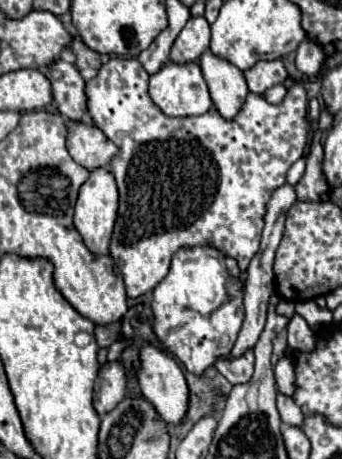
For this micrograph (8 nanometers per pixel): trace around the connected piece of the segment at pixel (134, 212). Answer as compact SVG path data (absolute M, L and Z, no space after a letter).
M111 58L107 64L103 64L97 70L97 76L91 78L85 84L85 98L87 98L87 114L91 116L91 120L105 132L105 136L109 140L113 140L119 146L119 154L113 156L113 162L109 162L109 170L117 180L119 186L119 216L115 222L115 232L113 232L113 240L111 240L111 248L109 254L113 256L123 280L125 280L125 290L129 298L139 298L145 292L153 290L165 276L169 270L169 262L173 258L173 252L177 252L179 248L185 246L201 246L201 244L209 244L219 248L221 252L225 252L227 256L235 258L239 262L239 268L243 270L243 278L245 278L245 268L249 266L253 254L257 254L257 246L261 242L261 230L263 230L263 216L265 216L265 206L269 202L269 194L273 194L273 190L277 190L277 186L287 184L285 176L287 170L293 166L293 162L297 162L297 158L303 156L305 146L307 146L307 138L309 138L309 122L307 122L307 92L303 88L303 84L293 84L291 88L287 88L287 94L283 98L281 104L269 104L263 96L259 94L247 94L245 104L241 106L241 110L237 112L237 116L233 120L225 120L219 110L215 106L211 106L209 112L201 114L201 116L189 116L189 118L169 118L167 114L161 114L161 110L157 110L155 102L149 98L147 92L147 80L149 74L145 72L145 68L141 66L141 62L137 58Z

